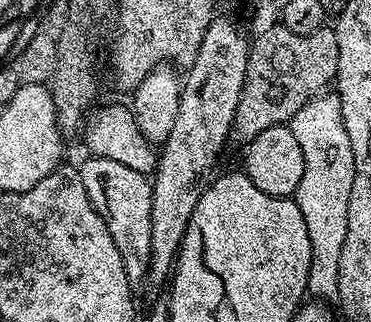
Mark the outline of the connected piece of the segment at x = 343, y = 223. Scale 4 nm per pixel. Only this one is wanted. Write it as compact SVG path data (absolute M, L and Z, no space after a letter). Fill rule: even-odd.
M334 91L314 96L289 121L293 138L305 156L305 174L293 197L309 230L311 265L307 290L312 297L331 302L338 297L337 278L341 270L341 246L345 246L345 230L349 230L349 194L353 194L355 159L349 134L341 114L341 102ZM315 295L315 296L314 296Z

